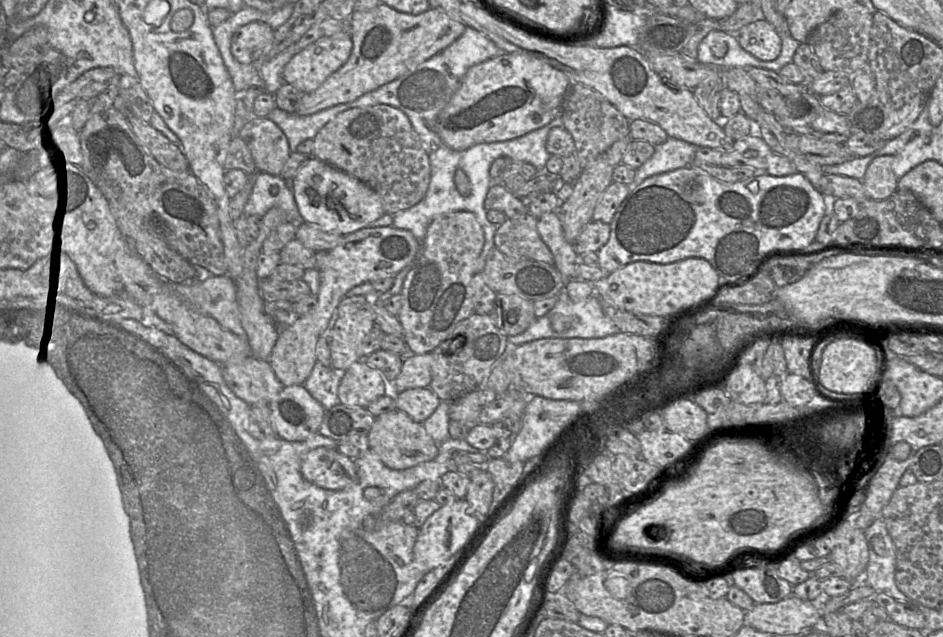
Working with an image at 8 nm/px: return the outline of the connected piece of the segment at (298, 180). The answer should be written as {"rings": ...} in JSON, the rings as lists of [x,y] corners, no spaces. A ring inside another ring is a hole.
{"rings":[[[309,157],[292,178],[293,193],[303,223],[348,235],[367,228],[386,214],[380,195],[368,184],[316,158]]]}

